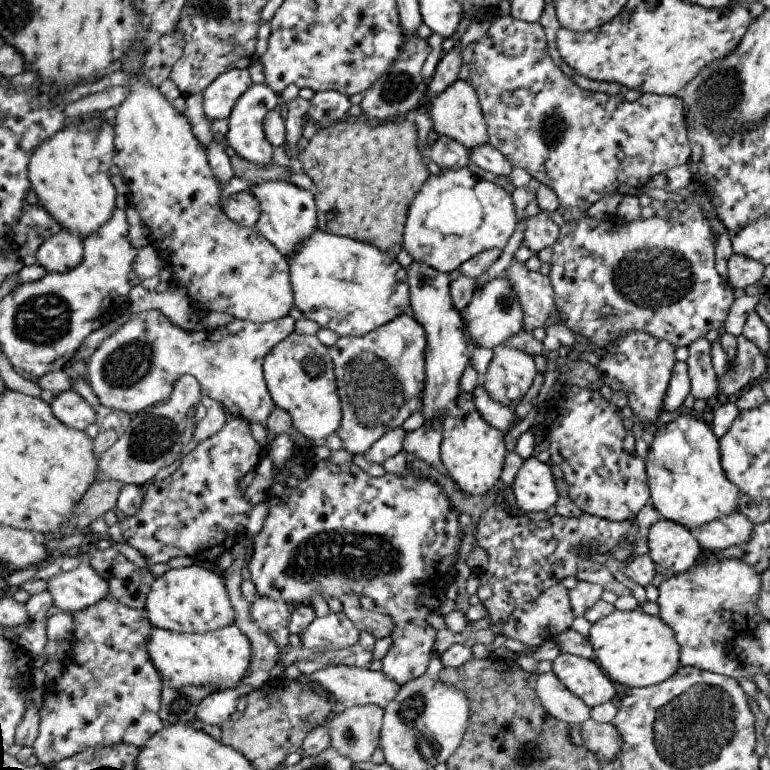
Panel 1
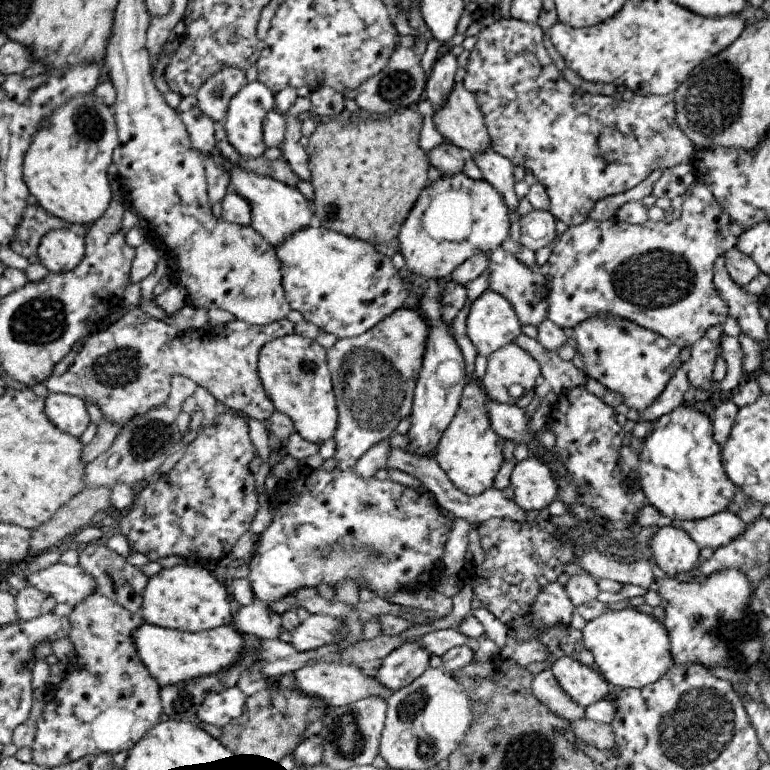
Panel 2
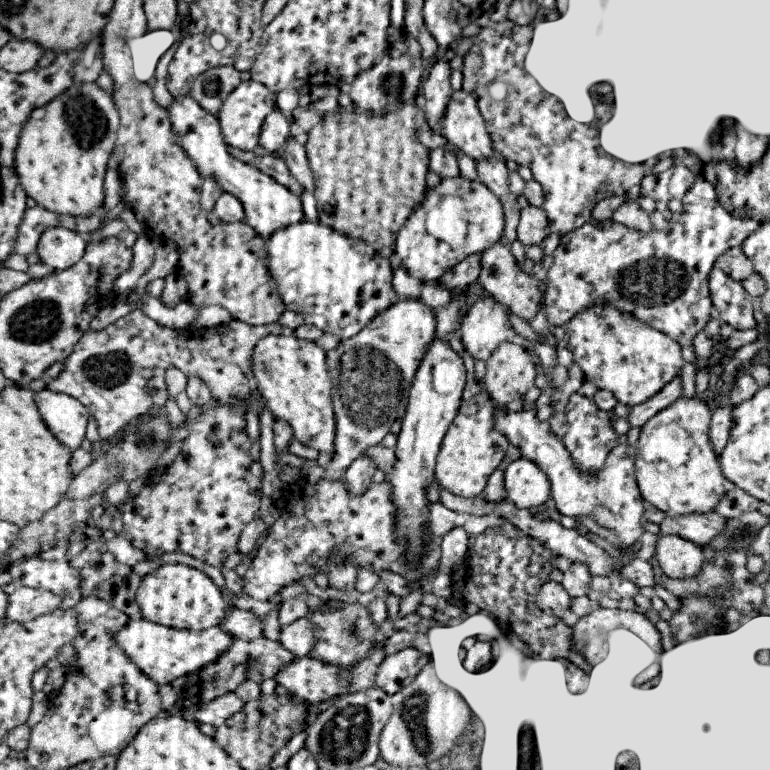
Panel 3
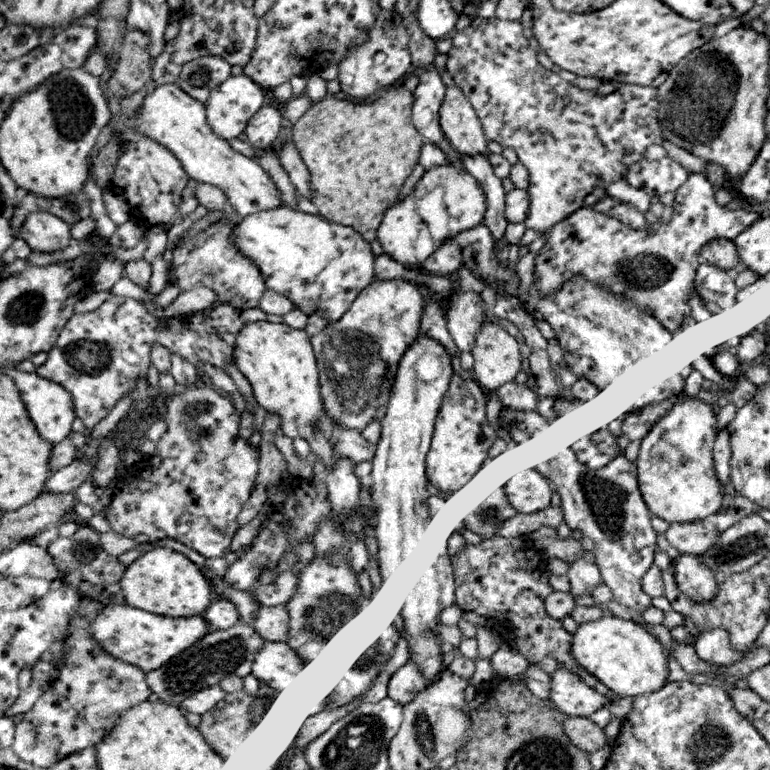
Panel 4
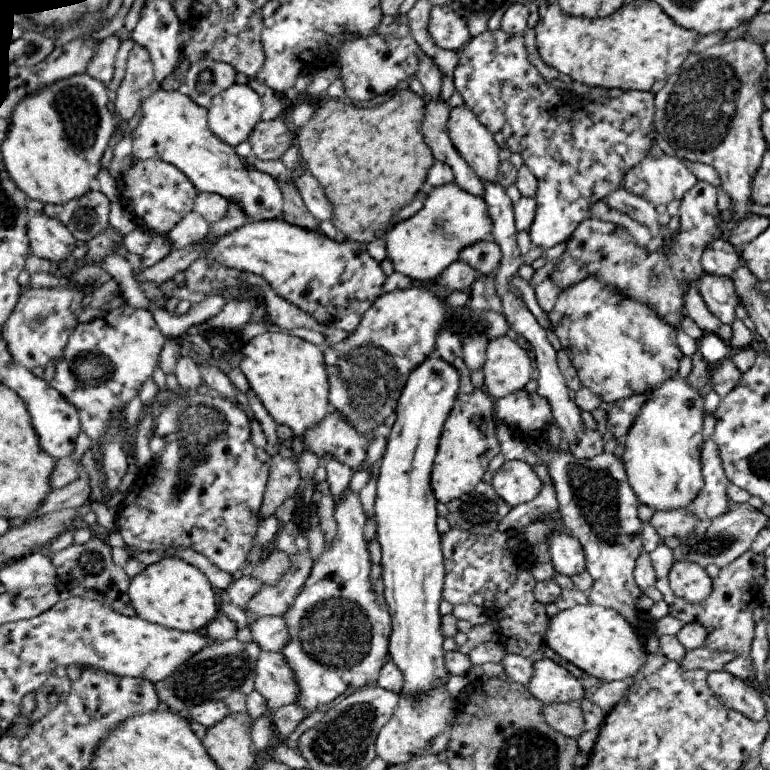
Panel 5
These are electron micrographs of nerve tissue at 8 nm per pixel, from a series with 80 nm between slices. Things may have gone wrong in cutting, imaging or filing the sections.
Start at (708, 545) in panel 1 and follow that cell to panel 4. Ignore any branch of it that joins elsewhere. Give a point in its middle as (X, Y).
(696, 537)

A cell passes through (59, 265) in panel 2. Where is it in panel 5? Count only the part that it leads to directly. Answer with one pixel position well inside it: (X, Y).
(50, 239)

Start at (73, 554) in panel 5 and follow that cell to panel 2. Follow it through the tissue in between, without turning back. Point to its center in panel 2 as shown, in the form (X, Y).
(117, 580)

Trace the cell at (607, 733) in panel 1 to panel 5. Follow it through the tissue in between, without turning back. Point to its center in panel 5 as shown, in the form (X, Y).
(566, 718)

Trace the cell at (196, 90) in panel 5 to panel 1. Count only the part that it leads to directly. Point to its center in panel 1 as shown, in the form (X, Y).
(220, 99)

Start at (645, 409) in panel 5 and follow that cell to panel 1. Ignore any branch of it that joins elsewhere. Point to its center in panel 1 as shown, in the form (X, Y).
(685, 482)

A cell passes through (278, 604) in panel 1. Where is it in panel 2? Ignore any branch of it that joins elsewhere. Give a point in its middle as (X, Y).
(259, 619)

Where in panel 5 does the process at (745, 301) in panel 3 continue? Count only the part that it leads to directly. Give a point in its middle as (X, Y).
(718, 293)

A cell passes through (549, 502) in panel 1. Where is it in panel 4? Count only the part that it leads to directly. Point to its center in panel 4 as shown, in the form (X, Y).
(529, 489)

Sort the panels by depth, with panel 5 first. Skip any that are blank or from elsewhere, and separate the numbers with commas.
5, 4, 3, 2, 1

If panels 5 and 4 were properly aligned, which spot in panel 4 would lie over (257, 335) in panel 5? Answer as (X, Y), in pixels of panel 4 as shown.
(244, 321)

